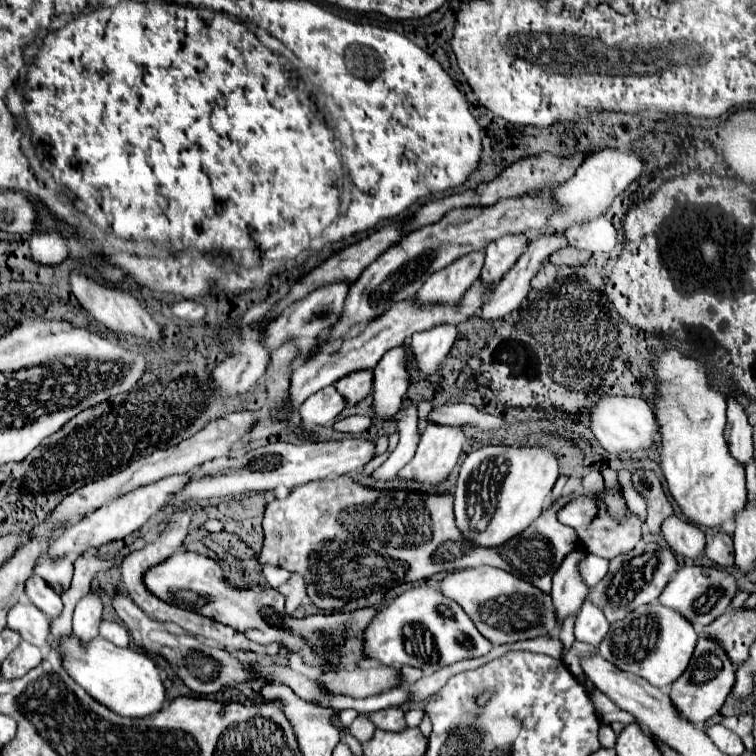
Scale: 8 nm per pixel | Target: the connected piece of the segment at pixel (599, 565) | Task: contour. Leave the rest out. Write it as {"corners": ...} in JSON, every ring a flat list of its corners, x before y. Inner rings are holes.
{"corners":[[585,555,583,559,581,559,581,563,579,563,581,567,581,579,585,581,585,585,589,585,589,587,593,587,595,583,599,583,601,579,603,579,603,575,607,573,607,565,609,565,609,561,605,561,605,559,601,559,601,557,595,557,595,555]]}

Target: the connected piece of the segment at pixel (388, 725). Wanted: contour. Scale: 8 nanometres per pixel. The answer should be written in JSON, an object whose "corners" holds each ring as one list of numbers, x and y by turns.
{"corners":[[391,707,391,709,385,709,385,711,367,713,367,717,373,721,373,725,377,729,385,729,385,731,401,731,401,729,405,729,403,709,397,709,397,707]]}

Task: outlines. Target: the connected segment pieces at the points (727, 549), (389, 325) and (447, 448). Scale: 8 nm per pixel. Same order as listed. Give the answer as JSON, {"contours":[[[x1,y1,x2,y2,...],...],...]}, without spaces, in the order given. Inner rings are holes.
{"contours":[[[717,533,707,541,705,555,721,569,733,569,733,539,727,533]],[[475,283,473,289,469,289,465,293,465,299,461,303,461,307,457,307,457,311,453,311,453,307,417,307,413,305,413,301,405,301,405,303,395,303,385,315,381,315,381,319,375,319,373,323,367,323,359,333,345,337,345,341,341,341,341,345,333,351,323,351,319,355,315,355,313,359,305,361,303,365,299,365,289,379,289,395,285,399,285,411,297,411,299,405,313,395,315,391,321,391,321,387,327,385,335,385,341,377,355,373,355,371,365,371,365,369,375,369,375,365,381,361,381,357,393,349,399,347,405,339,409,339,413,333,417,331,427,331,431,327,437,325,457,325,463,323,467,317,475,315,479,311,481,303,481,291,479,291,481,283]],[[429,423,427,429,425,429,425,433,421,435,421,441,419,441,419,447,415,451,415,457,397,473,397,479,409,481,421,493,433,493,433,491,437,491,439,485,455,469,455,465,459,461,459,455,463,451,463,443,465,443,465,435,463,435,461,427,449,427,449,425]]]}

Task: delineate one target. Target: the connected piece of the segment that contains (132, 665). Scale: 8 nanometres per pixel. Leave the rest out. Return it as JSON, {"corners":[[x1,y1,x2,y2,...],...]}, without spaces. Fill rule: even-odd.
{"corners":[[69,637,61,641,63,649,63,665,73,675,73,679,101,705,111,709,113,713,121,717,147,717,163,709,167,697,165,697,165,685,159,677,159,671,155,663,145,655,139,653,133,647,117,647,109,643,103,637,93,639,87,649,79,647,77,637]]}

